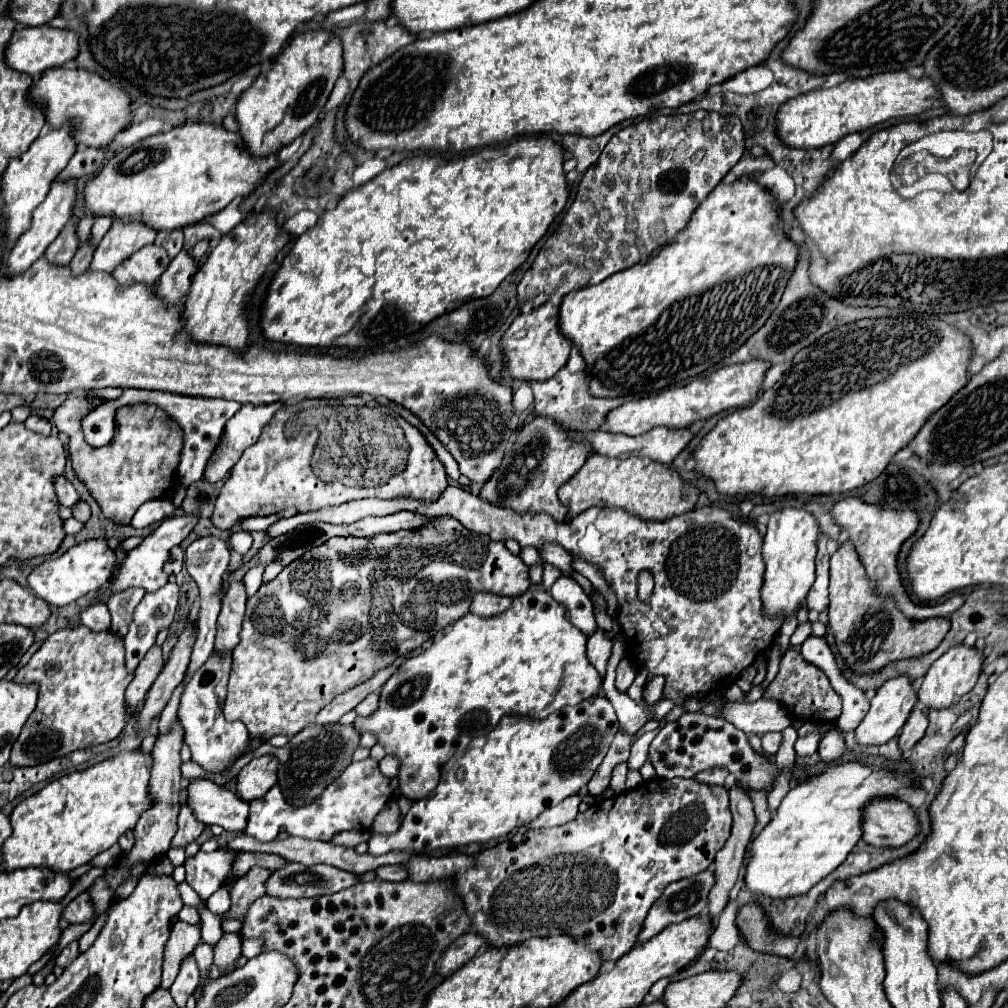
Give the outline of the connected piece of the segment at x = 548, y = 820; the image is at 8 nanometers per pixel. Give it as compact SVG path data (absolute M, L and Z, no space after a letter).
M581 792L579 794L573 794L569 796L565 802L545 810L543 814L539 814L537 820L531 820L529 824L523 824L521 828L525 830L533 830L533 828L541 828L541 826L561 826L569 820L574 820L577 816L577 806L581 802Z

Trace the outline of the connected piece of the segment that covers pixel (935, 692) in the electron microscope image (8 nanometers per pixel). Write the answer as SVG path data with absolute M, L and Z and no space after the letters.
M955 644L955 648L949 648L925 674L925 680L919 688L919 702L923 702L927 708L949 708L955 702L955 698L959 700L975 686L981 674L983 660L985 660L983 650L977 650L975 646L967 644Z

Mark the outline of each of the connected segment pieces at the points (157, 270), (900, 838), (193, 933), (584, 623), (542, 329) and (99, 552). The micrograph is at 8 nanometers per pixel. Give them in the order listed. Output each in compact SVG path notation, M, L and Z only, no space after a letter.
M157 244L145 246L145 248L141 248L141 252L135 252L133 256L129 256L129 260L125 260L125 264L119 264L117 272L113 272L113 276L121 288L127 288L137 282L155 284L169 266L165 254L167 252L163 246L157 246Z
M873 800L865 808L863 840L875 848L899 848L919 834L919 820L903 800Z
M181 920L171 926L171 936L165 944L165 956L163 956L161 988L167 990L173 984L181 962L193 954L199 942L201 942L201 926L193 926Z
M561 576L551 586L551 596L567 608L569 620L583 630L587 636L595 632L595 618L593 618L593 602L581 590L581 586L571 576Z
M545 302L539 308L521 314L513 320L509 330L501 338L503 350L509 358L509 366L505 368L505 374L509 374L515 380L549 380L559 372L561 366L567 364L569 352L573 348L573 342L567 340L559 330L559 306L553 302Z
M101 538L85 540L69 548L63 556L49 558L41 566L37 566L29 576L29 588L51 606L65 606L89 592L99 590L111 578L113 568L115 568L115 552L107 546L107 542Z

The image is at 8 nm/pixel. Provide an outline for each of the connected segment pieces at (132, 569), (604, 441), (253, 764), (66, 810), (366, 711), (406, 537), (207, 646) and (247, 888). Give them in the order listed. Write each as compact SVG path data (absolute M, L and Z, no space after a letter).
M193 512L193 514L183 514L183 516L171 516L171 518L165 518L161 522L161 526L151 534L147 536L141 546L137 546L135 550L127 552L125 560L123 560L123 566L119 570L119 576L113 580L113 584L105 590L105 594L101 596L101 602L107 600L107 596L115 594L115 592L123 592L127 588L145 588L147 592L155 592L159 590L161 586L167 584L167 574L163 572L163 564L167 562L169 558L169 550L177 544L181 544L189 534L191 530L195 528L199 520L199 512Z
M653 428L645 434L639 434L639 436L625 436L625 434L613 434L613 432L605 432L605 430L599 430L597 434L595 432L587 432L585 434L585 440L589 440L593 452L597 454L603 454L603 456L609 456L609 458L619 458L619 460L625 460L625 458L631 458L631 456L645 456L645 458L651 458L651 460L657 460L657 462L663 462L663 464L671 464L685 448L687 444L695 438L695 434L699 432L699 428Z
M275 756L253 758L237 776L237 794L243 800L261 798L277 782L277 760Z
M119 752L87 770L53 780L37 794L21 800L11 814L13 834L1 846L3 870L37 866L53 872L71 872L117 844L119 836L133 830L139 816L153 804L149 794L151 764L151 752Z
M375 692L375 694L369 694L369 696L355 708L355 712L357 712L359 716L371 716L371 714L377 710L377 704L379 704L379 694Z
M441 516L435 518L433 524L423 526L421 530L415 532L407 532L407 530L399 530L399 532L391 532L391 534L377 534L373 538L331 538L325 544L311 548L309 552L305 552L301 558L293 560L289 566L285 566L281 570L281 574L267 582L261 584L261 588L247 600L247 612L243 618L243 628L241 628L241 642L237 644L237 648L233 650L233 668L231 668L231 676L229 676L229 694L225 700L225 720L241 720L251 738L263 738L269 740L275 734L285 734L285 736L295 736L297 732L301 732L301 728L315 724L315 716L319 710L323 710L335 696L347 692L349 688L369 680L377 670L389 666L395 662L395 658L403 656L405 652L415 652L419 650L427 640L435 638L443 628L451 626L455 620L459 620L461 616L465 616L469 612L469 604L471 598L477 592L491 592L491 594L499 594L499 596L513 596L515 594L523 594L527 588L531 586L529 580L529 568L525 568L525 562L521 562L519 556L513 556L503 542L493 542L489 536L485 534L477 534L467 530L459 520L451 518L451 516Z
M205 536L205 538L199 538L193 544L189 544L189 548L185 550L185 568L191 574L191 578L199 584L199 598L201 598L201 608L199 608L199 618L197 618L199 636L193 646L193 656L191 656L189 668L187 668L185 682L189 682L193 672L199 666L203 666L205 660L213 652L213 642L215 642L215 632L217 632L217 614L221 608L221 584L223 584L227 566L229 566L229 546L221 538Z
M253 866L243 878L239 878L233 884L231 890L231 910L225 916L233 916L233 918L243 918L249 904L261 896L265 896L265 882L267 878L273 874L275 870L269 868L261 868L261 866Z

